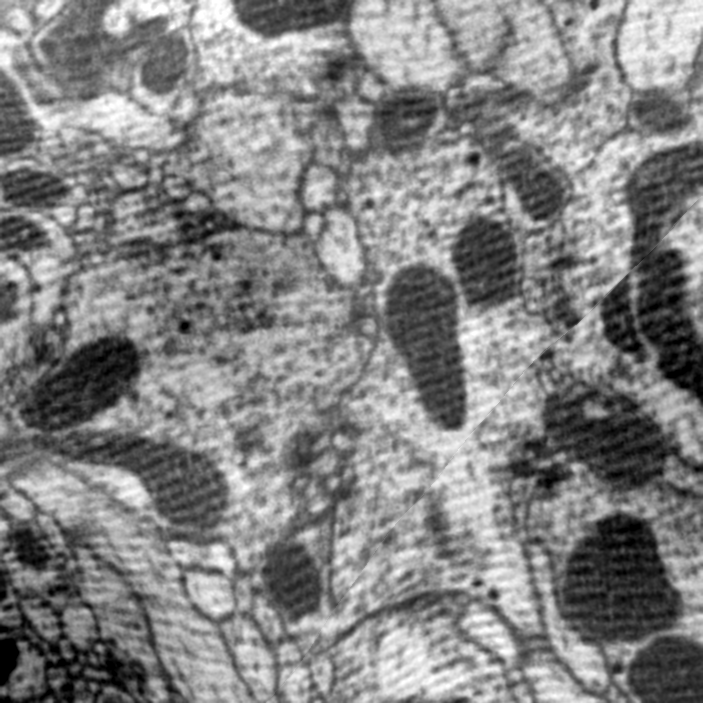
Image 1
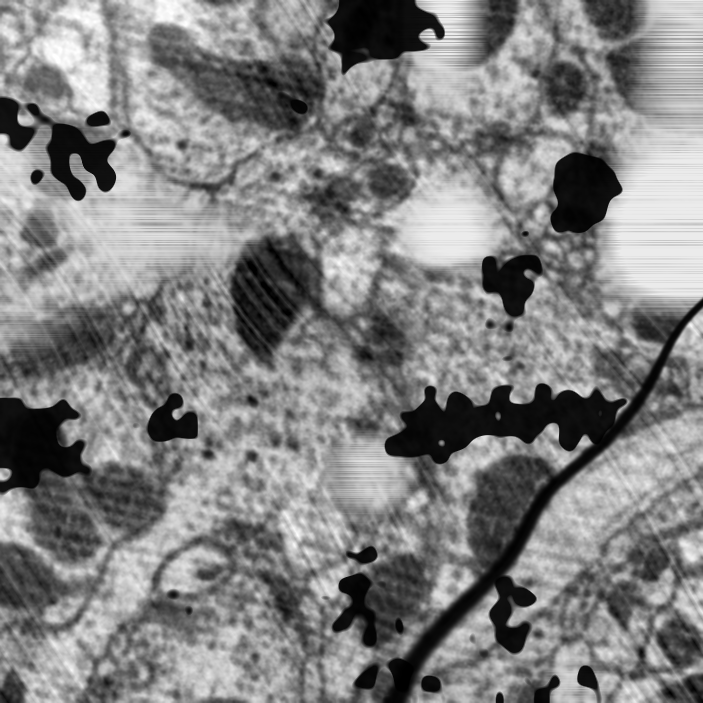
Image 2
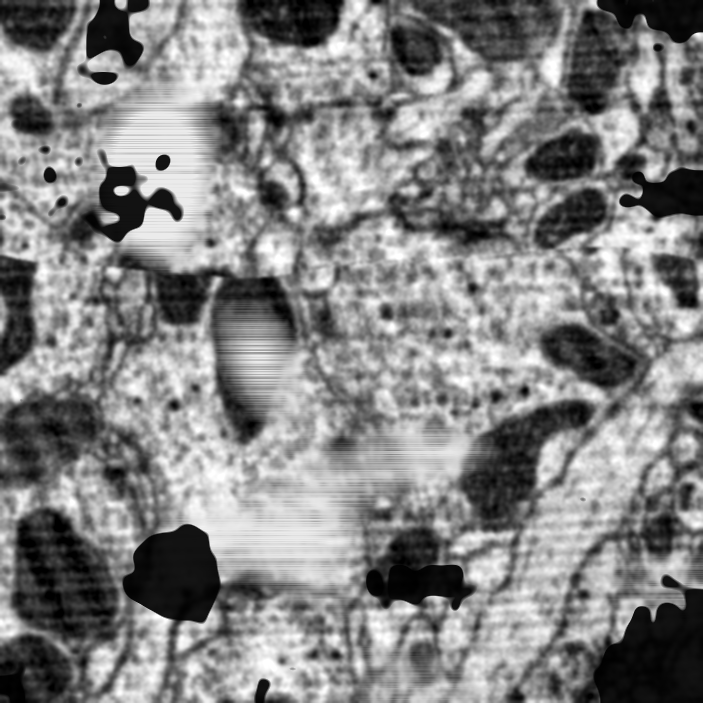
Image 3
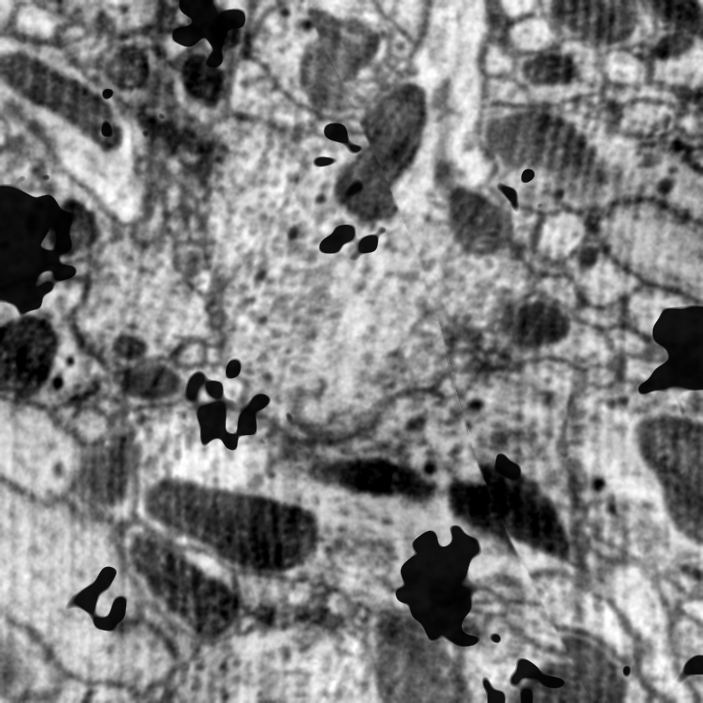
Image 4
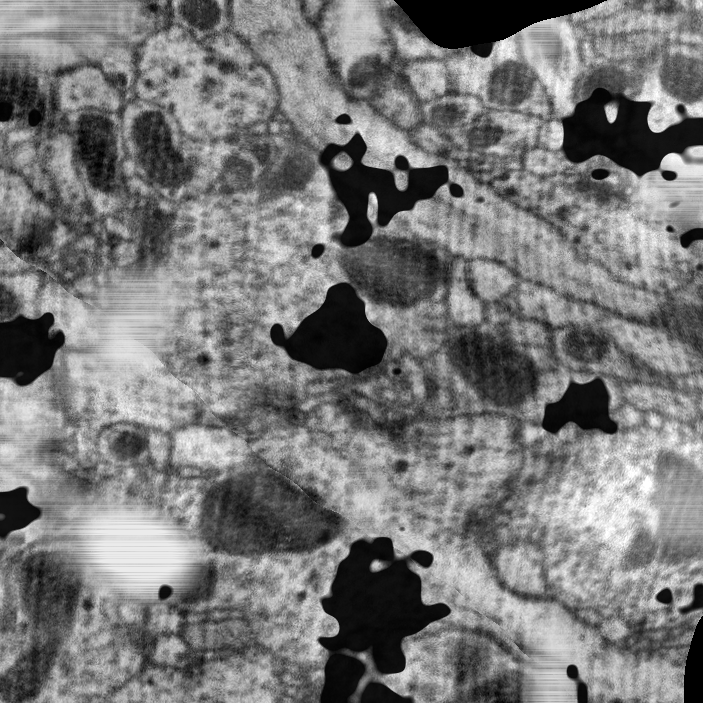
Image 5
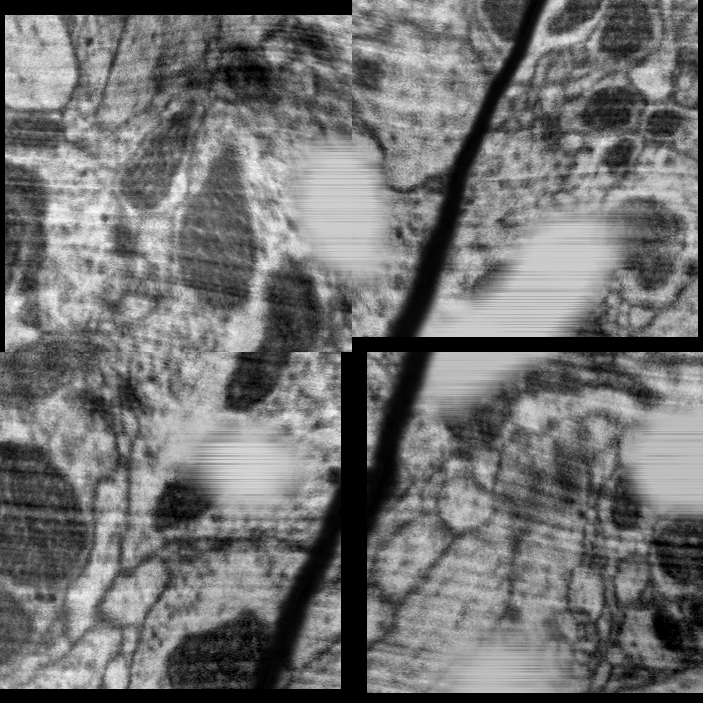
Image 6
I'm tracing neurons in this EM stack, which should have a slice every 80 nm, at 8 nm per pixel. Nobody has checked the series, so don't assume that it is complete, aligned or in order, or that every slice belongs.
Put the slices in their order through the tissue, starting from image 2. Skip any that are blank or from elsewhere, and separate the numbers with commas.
2, 5, 3, 1, 6, 4

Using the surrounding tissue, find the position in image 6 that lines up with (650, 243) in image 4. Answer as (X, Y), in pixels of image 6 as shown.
(453, 606)

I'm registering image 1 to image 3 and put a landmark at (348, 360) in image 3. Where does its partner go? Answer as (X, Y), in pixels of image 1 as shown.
(333, 355)

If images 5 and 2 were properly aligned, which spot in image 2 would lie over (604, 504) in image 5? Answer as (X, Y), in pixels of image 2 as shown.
(234, 644)

